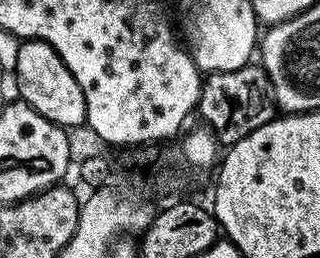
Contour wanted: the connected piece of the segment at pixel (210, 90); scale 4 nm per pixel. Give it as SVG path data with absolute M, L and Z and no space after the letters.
M251 61L240 69L207 74L196 111L197 114L202 114L201 122L214 132L219 144L229 145L248 137L248 133L260 129L260 125L264 125L276 115L276 104L274 95L270 92L266 70L257 62Z

